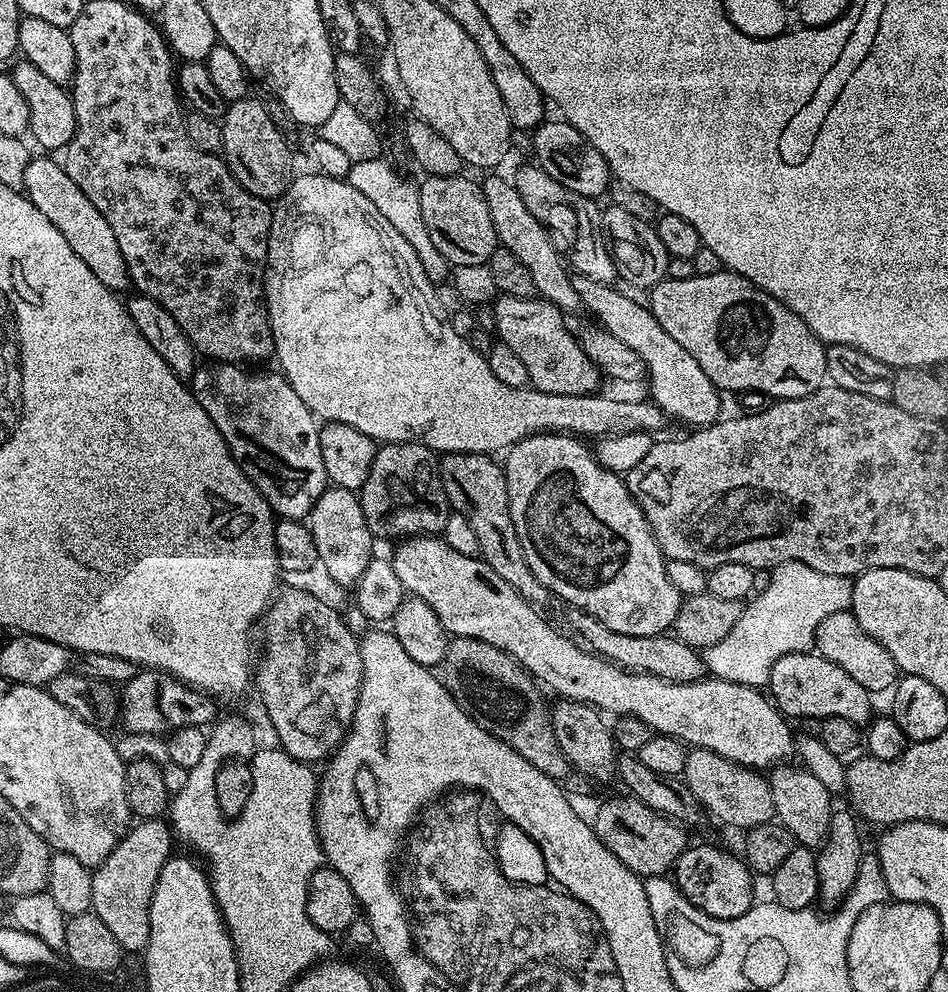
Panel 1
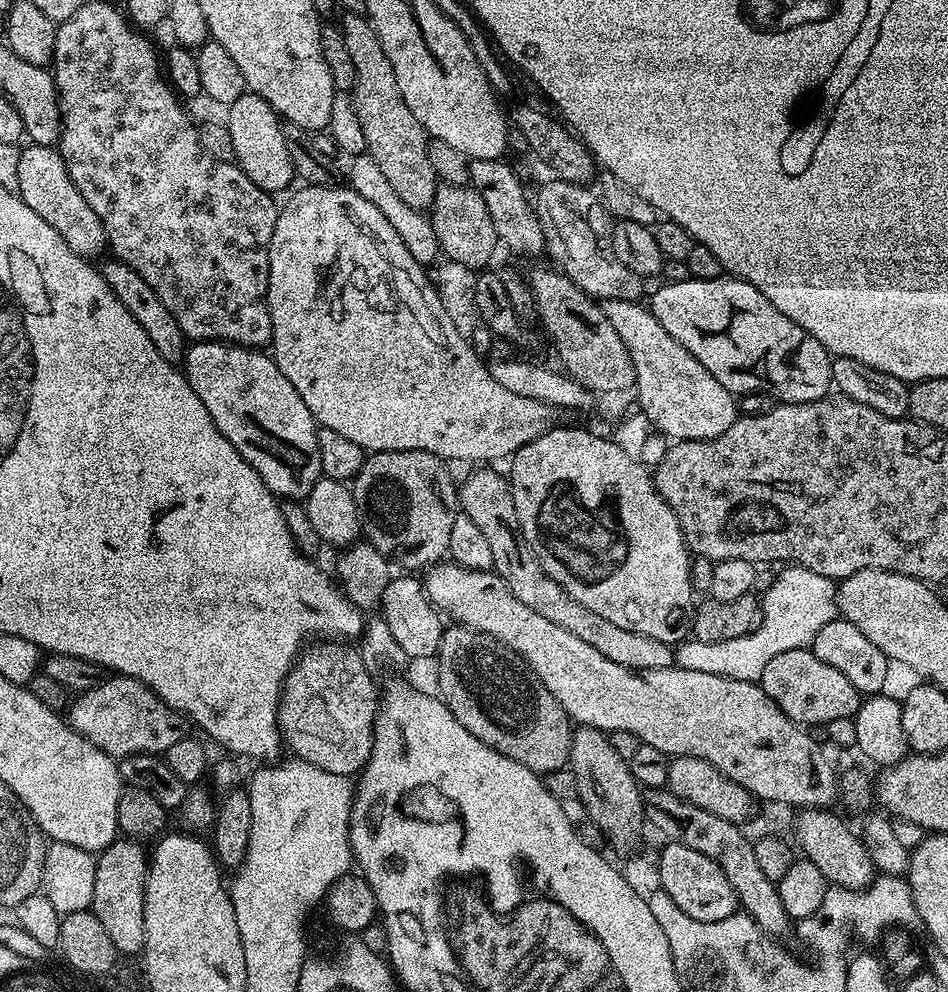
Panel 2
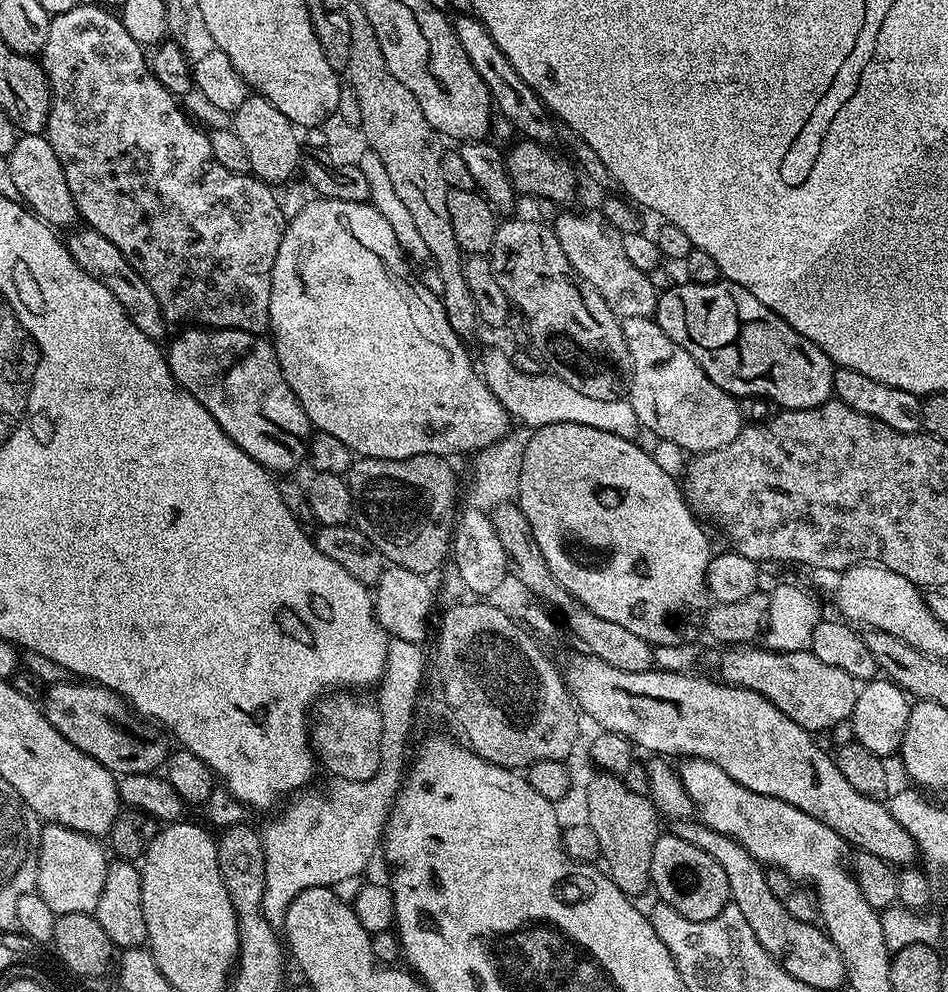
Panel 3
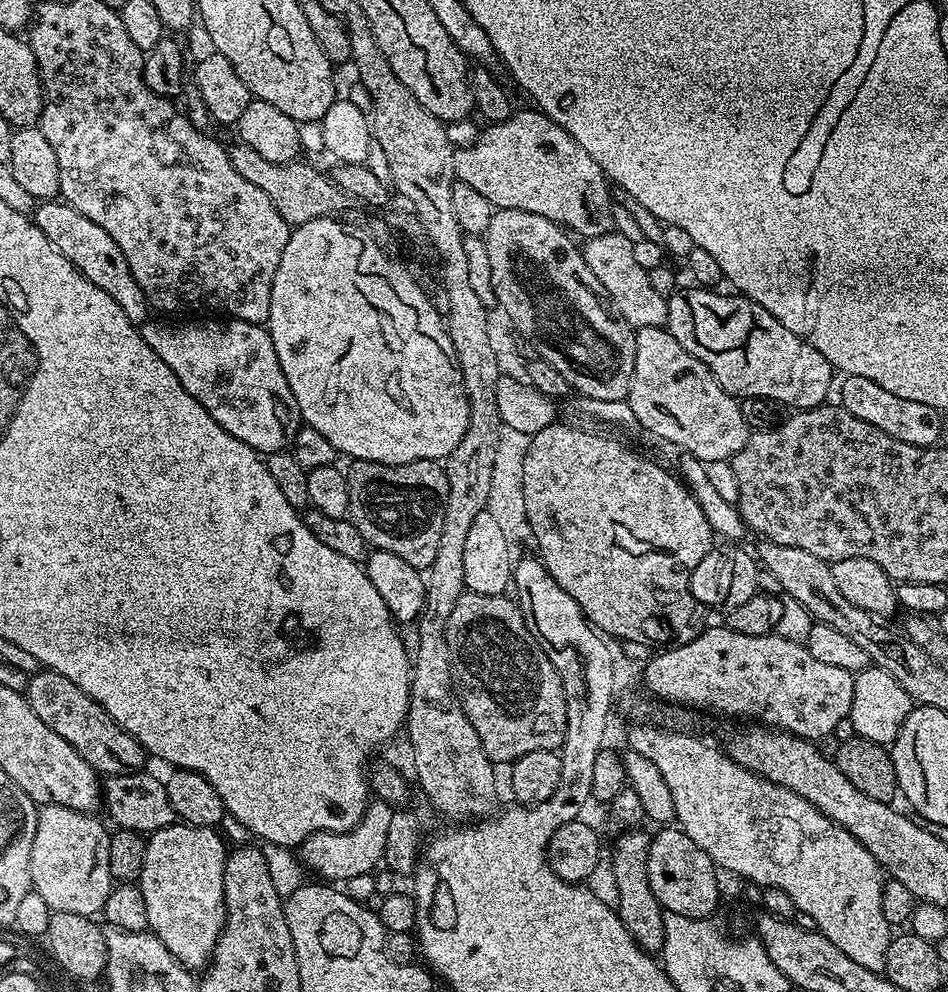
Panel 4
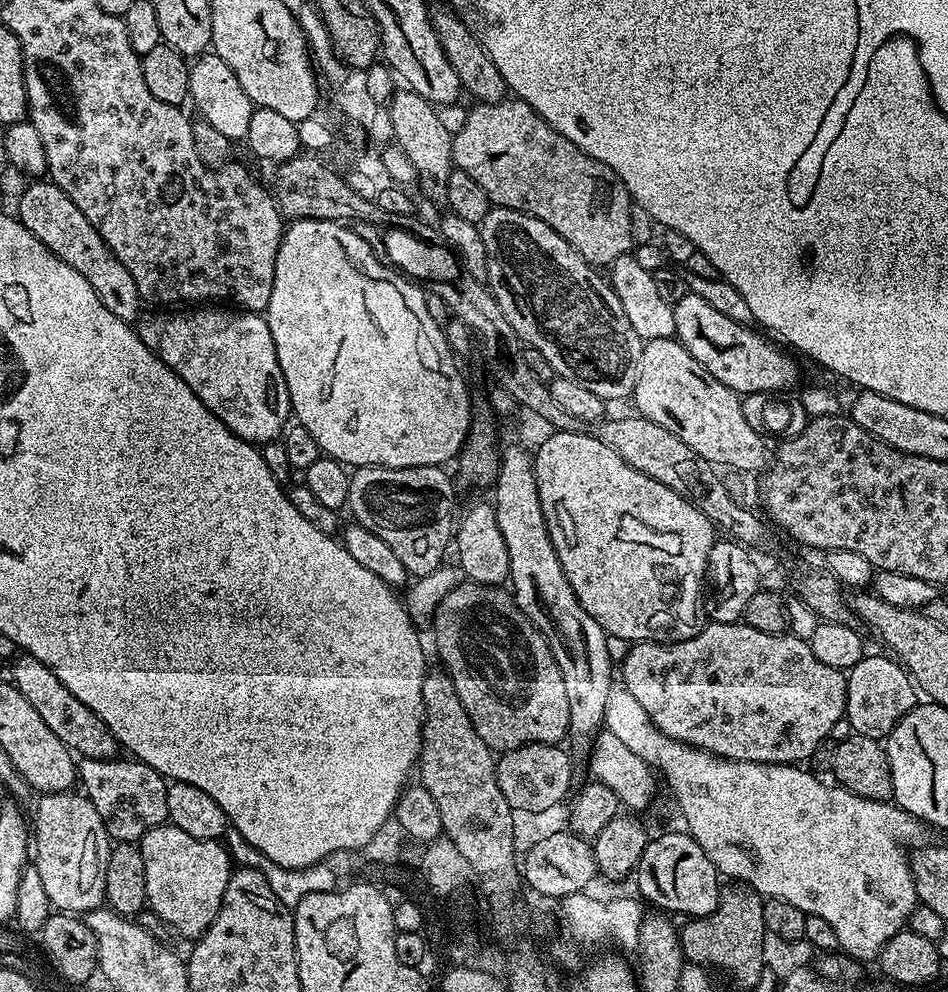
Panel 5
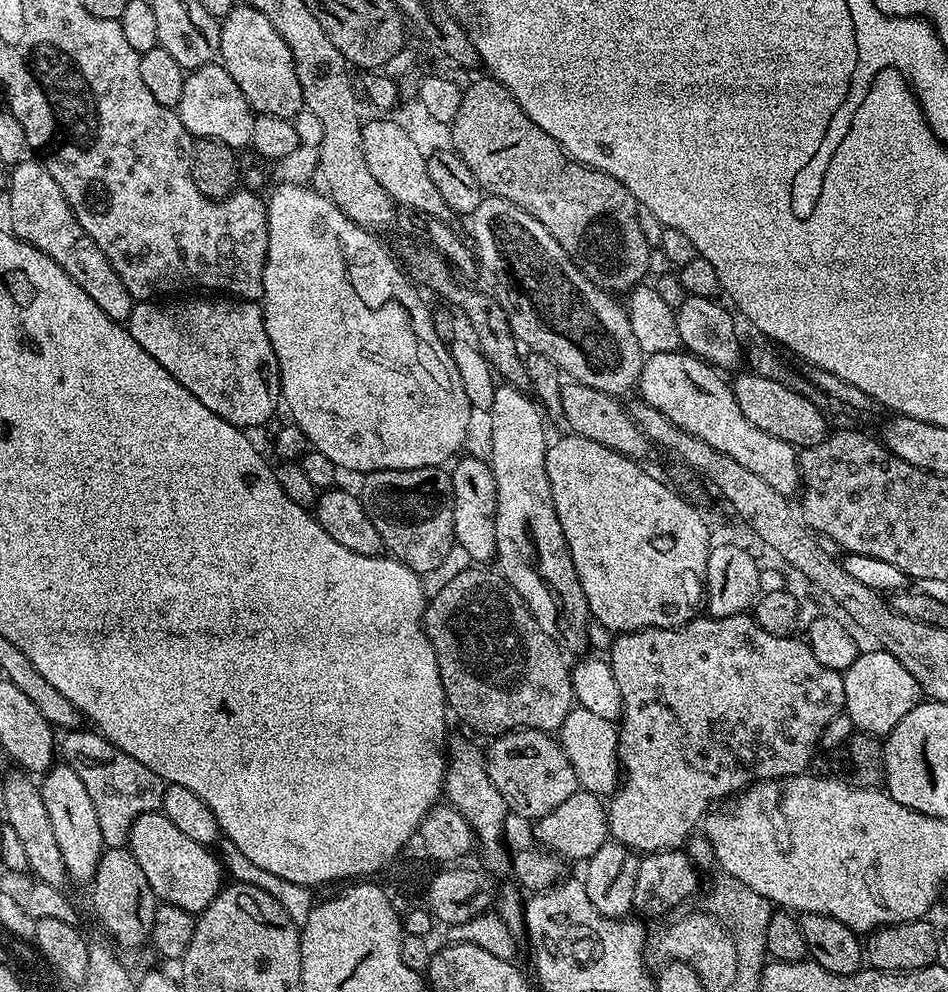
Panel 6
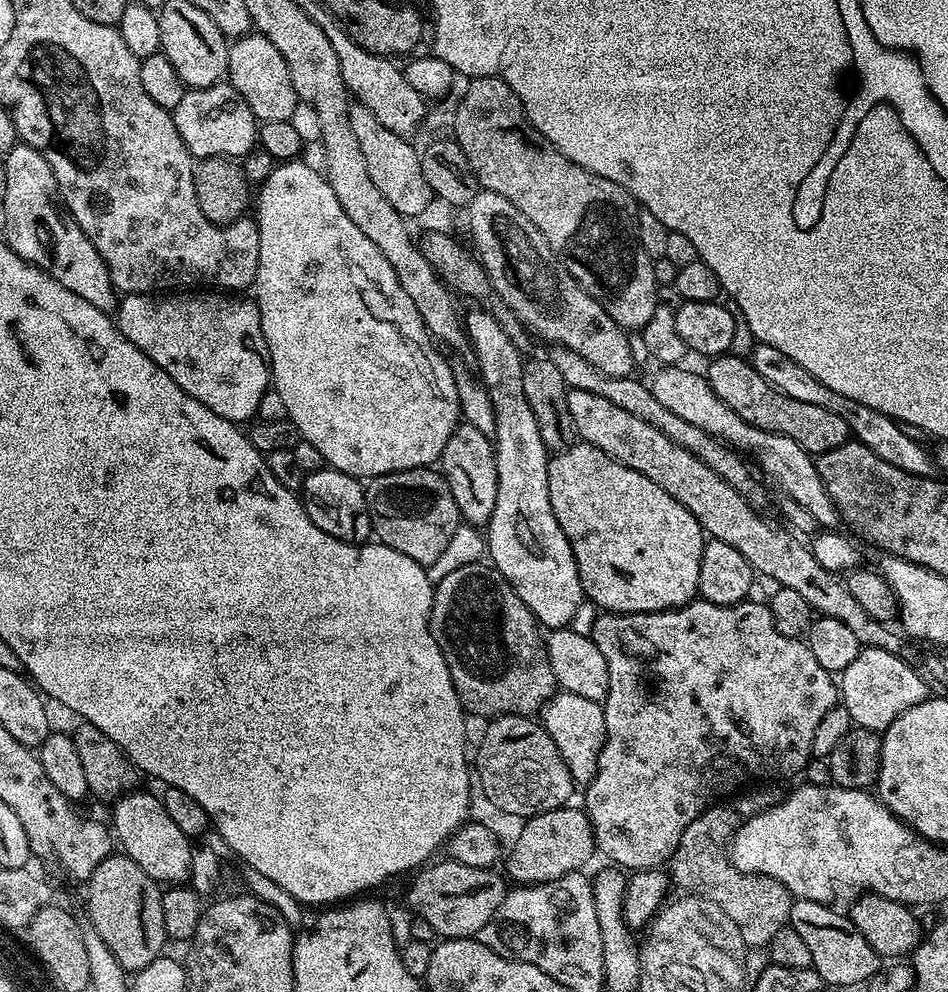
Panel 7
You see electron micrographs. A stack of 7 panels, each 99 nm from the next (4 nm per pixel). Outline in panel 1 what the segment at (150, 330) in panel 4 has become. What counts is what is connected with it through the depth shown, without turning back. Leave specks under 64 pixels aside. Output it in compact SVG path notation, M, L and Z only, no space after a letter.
M208 362L205 365L205 368L204 365L197 367L195 374L190 377L192 393L195 394L197 402L202 406L202 410L206 410L206 414L210 414L214 426L228 443L228 448L231 450L232 456L240 463L241 472L246 474L246 478L250 478L252 487L260 491L261 501L270 505L277 517L286 520L303 521L308 513L312 511L314 502L318 502L318 498L330 484L328 475L326 474L326 466L322 462L322 446L320 445L321 425L318 423L317 417L313 416L312 411L306 406L306 402L302 402L302 398L298 398L298 394L294 394L290 382L284 379L279 371L256 372L260 370L249 370L247 367L239 364L221 364L219 362Z

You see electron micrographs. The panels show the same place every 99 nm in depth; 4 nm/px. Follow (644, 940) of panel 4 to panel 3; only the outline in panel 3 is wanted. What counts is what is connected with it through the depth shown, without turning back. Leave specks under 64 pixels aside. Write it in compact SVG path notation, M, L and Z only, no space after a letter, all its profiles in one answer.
M600 774L588 784L588 816L586 822L593 828L600 843L600 856L605 860L606 871L614 886L627 896L639 898L650 888L648 871L650 857L654 854L654 842L662 835L662 817L648 796L634 794L623 779L611 774Z

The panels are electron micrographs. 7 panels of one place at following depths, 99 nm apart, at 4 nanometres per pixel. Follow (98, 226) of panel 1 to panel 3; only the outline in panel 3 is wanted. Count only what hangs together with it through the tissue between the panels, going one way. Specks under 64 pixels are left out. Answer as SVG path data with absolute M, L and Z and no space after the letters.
M17 135L16 145L14 150L10 150L7 160L11 179L23 203L45 224L51 224L53 228L63 230L67 224L77 223L78 213L74 194L70 194L70 186L66 186L66 174L62 170L62 162L58 162L58 154L54 154L54 146L50 146L47 135Z

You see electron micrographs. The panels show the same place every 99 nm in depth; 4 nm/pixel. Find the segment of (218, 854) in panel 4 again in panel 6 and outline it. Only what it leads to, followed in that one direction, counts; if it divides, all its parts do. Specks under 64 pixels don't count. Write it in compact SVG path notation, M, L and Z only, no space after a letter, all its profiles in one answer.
M163 811L137 816L132 823L126 847L138 866L142 866L142 874L146 874L146 882L150 882L157 901L199 914L220 893L221 861L215 855L212 857L205 845L186 838L186 834L182 834L182 830L178 830L178 826L174 826L174 822L170 822Z

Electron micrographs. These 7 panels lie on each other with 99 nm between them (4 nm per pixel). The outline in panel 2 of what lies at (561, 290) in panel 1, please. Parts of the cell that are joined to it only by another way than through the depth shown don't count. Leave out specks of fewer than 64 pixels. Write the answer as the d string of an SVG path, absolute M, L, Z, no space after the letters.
M478 159L469 161L470 182L473 188L480 193L483 202L487 206L490 218L494 221L497 241L518 253L530 256L544 252L544 231L540 220L536 216L531 199L516 176L515 172L503 159Z

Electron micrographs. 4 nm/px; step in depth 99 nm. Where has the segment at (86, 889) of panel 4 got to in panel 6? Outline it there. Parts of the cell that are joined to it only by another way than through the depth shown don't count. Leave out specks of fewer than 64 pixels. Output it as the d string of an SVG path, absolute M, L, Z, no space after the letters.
M63 762L53 763L39 781L42 802L46 802L46 814L50 814L50 826L54 826L54 838L58 838L58 850L62 852L62 862L66 862L69 881L74 885L87 885L94 878L100 854L104 851L102 830L98 830L98 814L94 814L94 802L90 802L90 794L86 794L86 785L70 766Z

